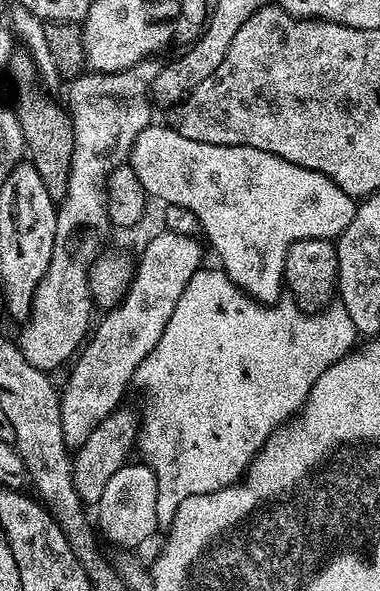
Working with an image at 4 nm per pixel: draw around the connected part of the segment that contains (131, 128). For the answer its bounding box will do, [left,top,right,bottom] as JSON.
[16,58,163,374]

